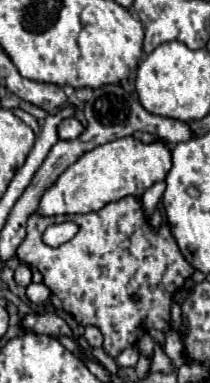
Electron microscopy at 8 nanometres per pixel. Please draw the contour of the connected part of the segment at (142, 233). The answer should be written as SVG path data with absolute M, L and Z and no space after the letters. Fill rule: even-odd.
M122 198L120 202L110 202L98 214L64 214L56 218L40 218L40 214L30 216L26 238L16 254L24 264L36 268L42 274L44 284L52 290L52 294L62 300L64 310L70 312L78 324L92 324L100 328L104 336L104 352L112 358L116 358L116 354L120 354L124 346L136 344L146 330L160 330L164 334L170 330L172 296L186 282L186 278L194 274L194 268L180 254L170 226L164 224L164 228L154 230L148 224L140 198ZM66 220L72 220L80 226L78 234L58 248L44 244L42 234L46 226L60 224Z

